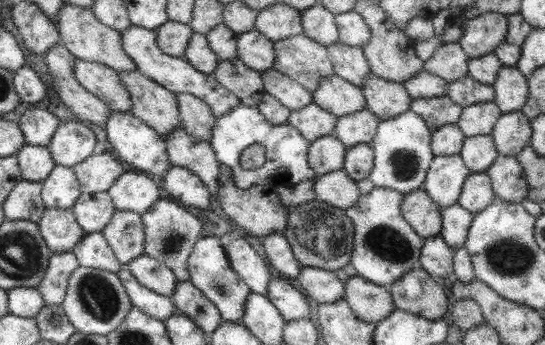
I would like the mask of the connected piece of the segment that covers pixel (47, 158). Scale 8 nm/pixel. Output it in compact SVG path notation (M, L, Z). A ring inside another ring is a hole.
M26 144L17 155L24 180L44 182L56 167L56 161L47 146Z

